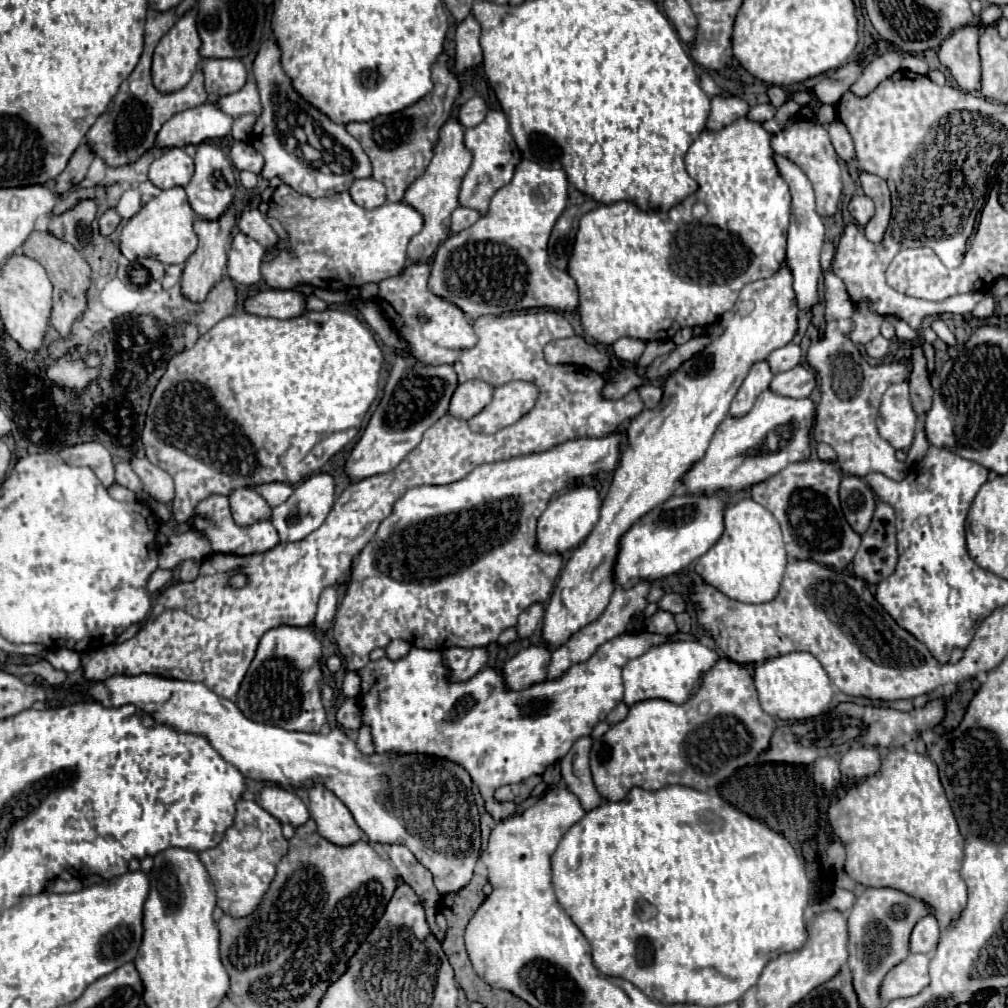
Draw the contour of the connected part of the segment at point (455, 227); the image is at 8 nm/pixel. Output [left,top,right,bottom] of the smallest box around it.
[450,206,480,234]

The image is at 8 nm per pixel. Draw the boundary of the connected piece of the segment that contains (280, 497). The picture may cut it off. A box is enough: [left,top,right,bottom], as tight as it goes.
[254,482,294,508]

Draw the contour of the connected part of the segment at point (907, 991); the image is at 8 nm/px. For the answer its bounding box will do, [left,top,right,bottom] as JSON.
[880,954,930,1002]

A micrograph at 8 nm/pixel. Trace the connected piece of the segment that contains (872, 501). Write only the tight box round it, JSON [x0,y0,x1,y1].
[840,476,876,534]

